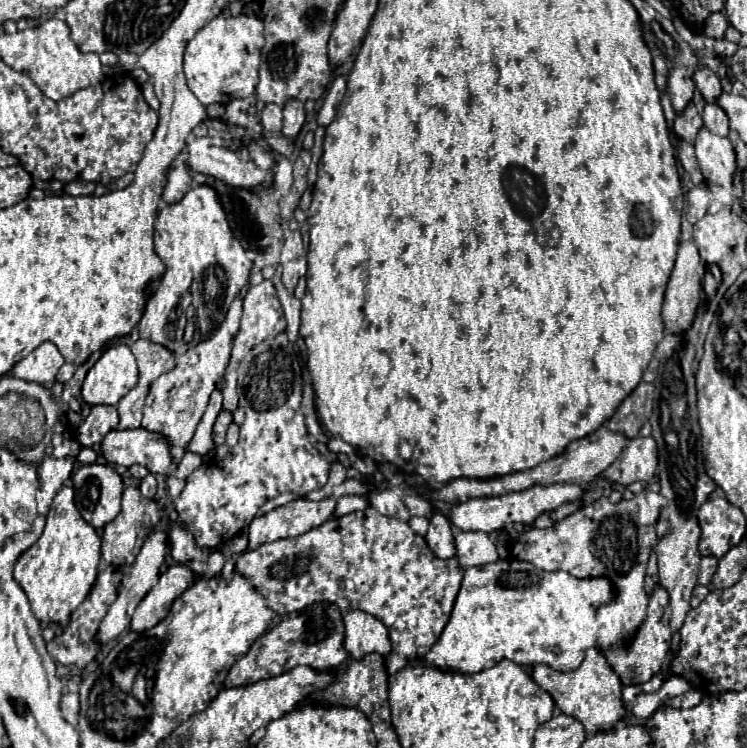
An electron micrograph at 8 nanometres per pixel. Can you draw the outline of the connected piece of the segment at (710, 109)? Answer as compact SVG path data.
M706 103L704 105L702 121L704 121L704 127L714 135L726 135L728 129L730 129L726 113L716 103Z

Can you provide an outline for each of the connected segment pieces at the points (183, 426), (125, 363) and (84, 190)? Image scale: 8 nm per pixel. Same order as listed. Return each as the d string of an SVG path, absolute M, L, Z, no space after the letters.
M234 297L220 329L210 339L198 341L186 353L176 355L174 369L160 375L156 379L156 383L152 383L152 389L150 389L144 409L142 409L142 427L152 433L160 433L170 441L172 467L176 467L182 461L182 457L188 449L188 441L194 435L196 423L200 421L200 415L208 403L210 393L224 381L224 373L226 373L228 361L232 357L232 341L240 329L242 309L244 307L242 307L240 297Z
M124 343L108 347L86 373L82 385L84 401L92 405L116 405L138 379L136 361Z
M82 181L66 183L64 193L68 193L68 195L90 195L90 193L94 193L94 183L82 183Z

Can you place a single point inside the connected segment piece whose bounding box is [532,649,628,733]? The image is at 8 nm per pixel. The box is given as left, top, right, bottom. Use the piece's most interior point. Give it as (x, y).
(592, 693)

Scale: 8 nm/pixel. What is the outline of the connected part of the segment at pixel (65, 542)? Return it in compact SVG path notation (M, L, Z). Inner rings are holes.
M60 487L46 515L40 539L30 545L14 563L14 579L24 589L32 613L40 623L58 623L70 619L94 587L100 569L101 537L84 523L74 505L74 488Z

